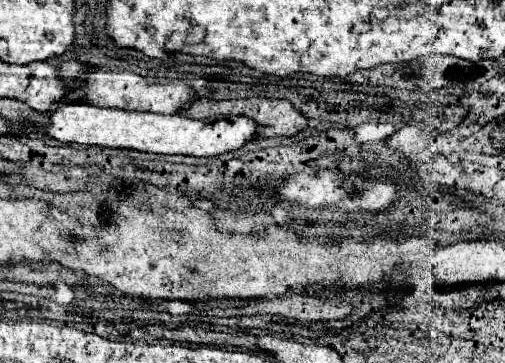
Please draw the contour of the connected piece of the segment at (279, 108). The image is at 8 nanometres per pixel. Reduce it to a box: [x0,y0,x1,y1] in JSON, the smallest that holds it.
[180,97,308,137]

